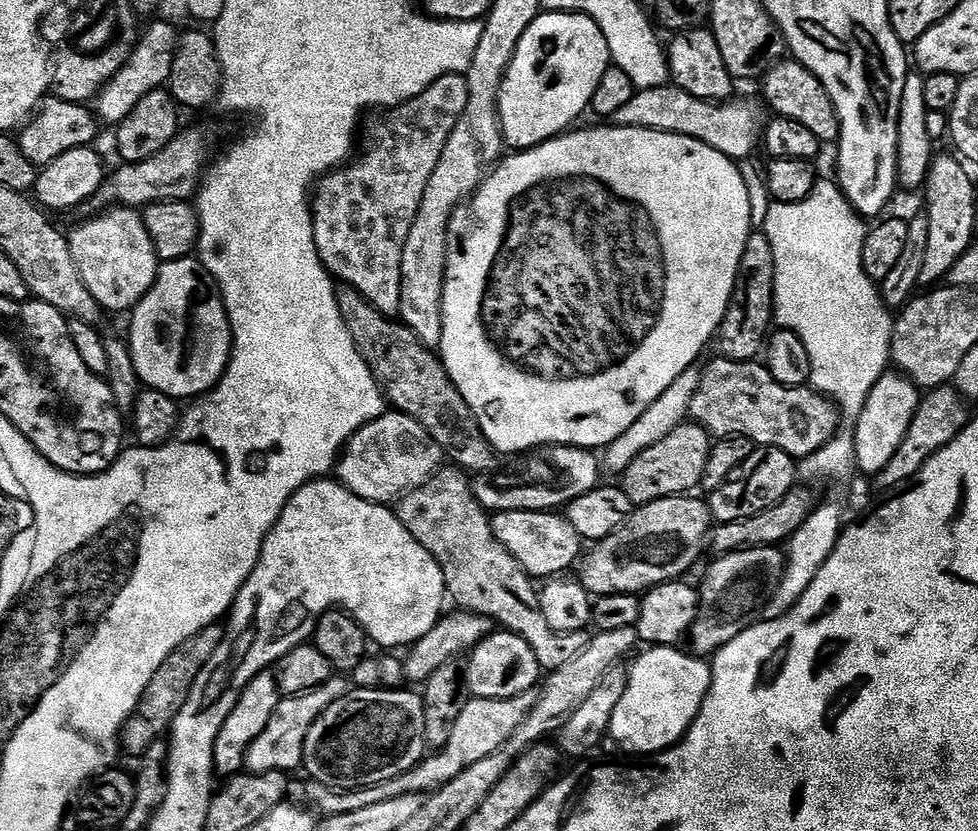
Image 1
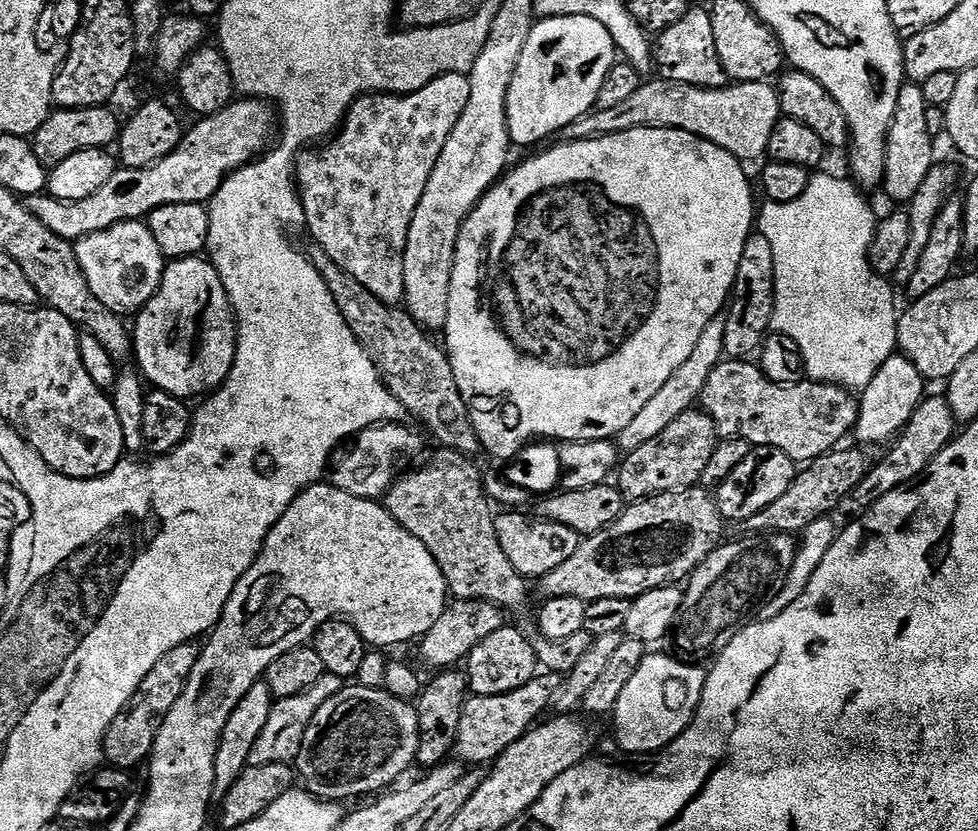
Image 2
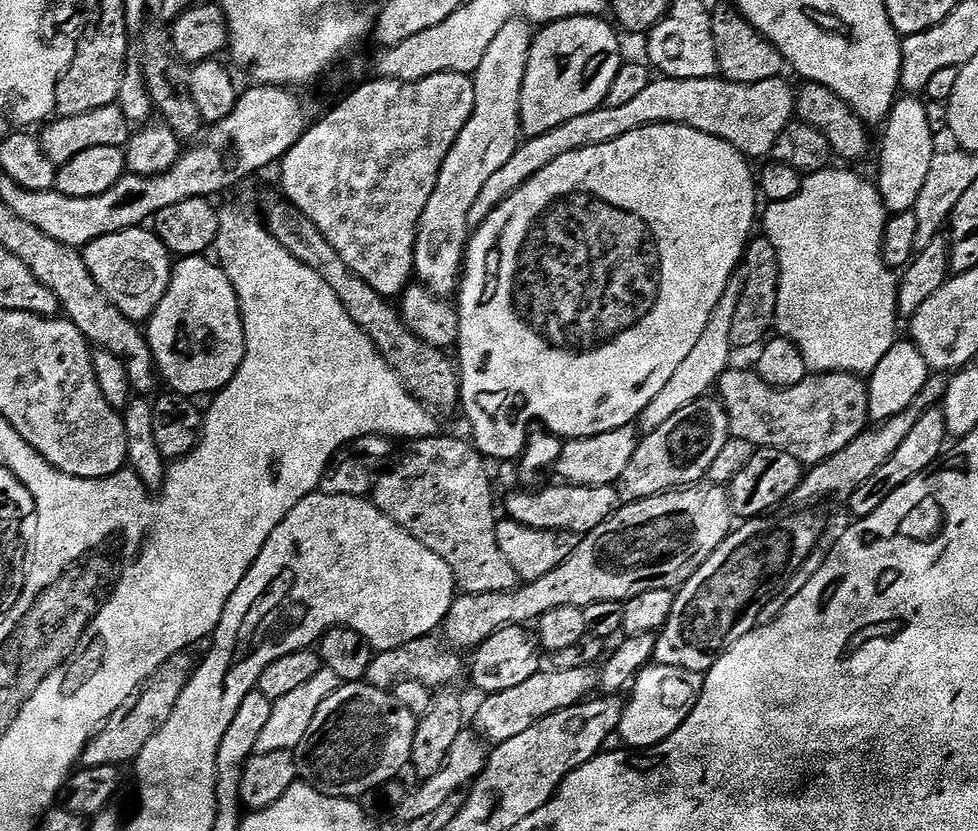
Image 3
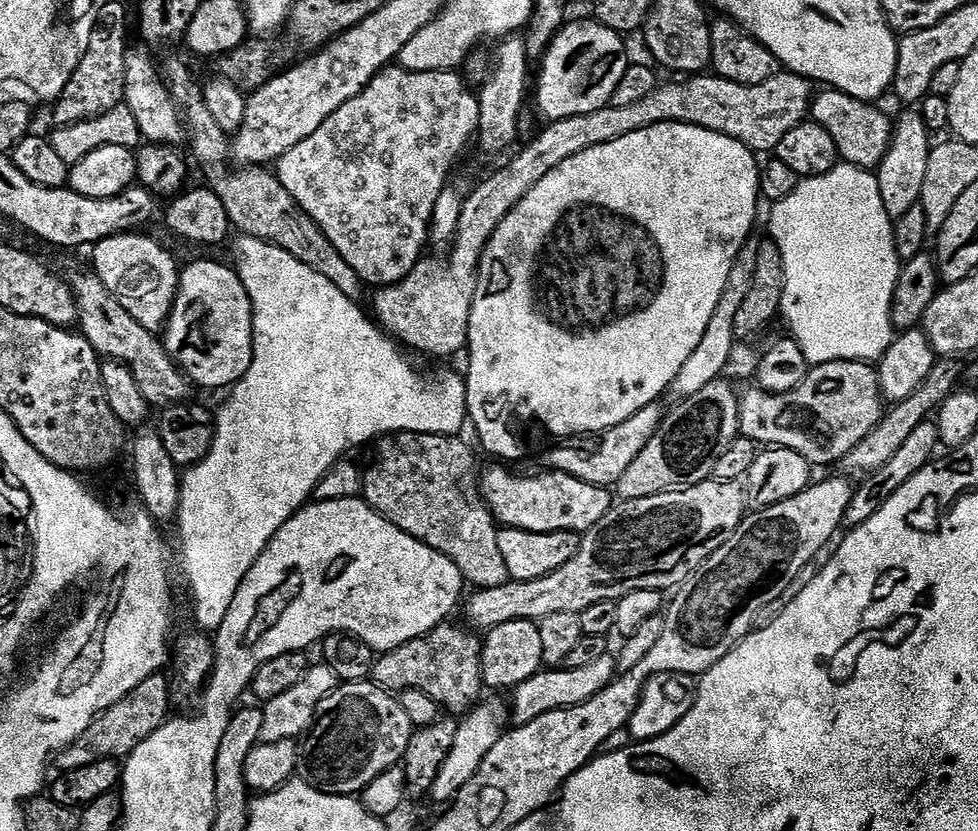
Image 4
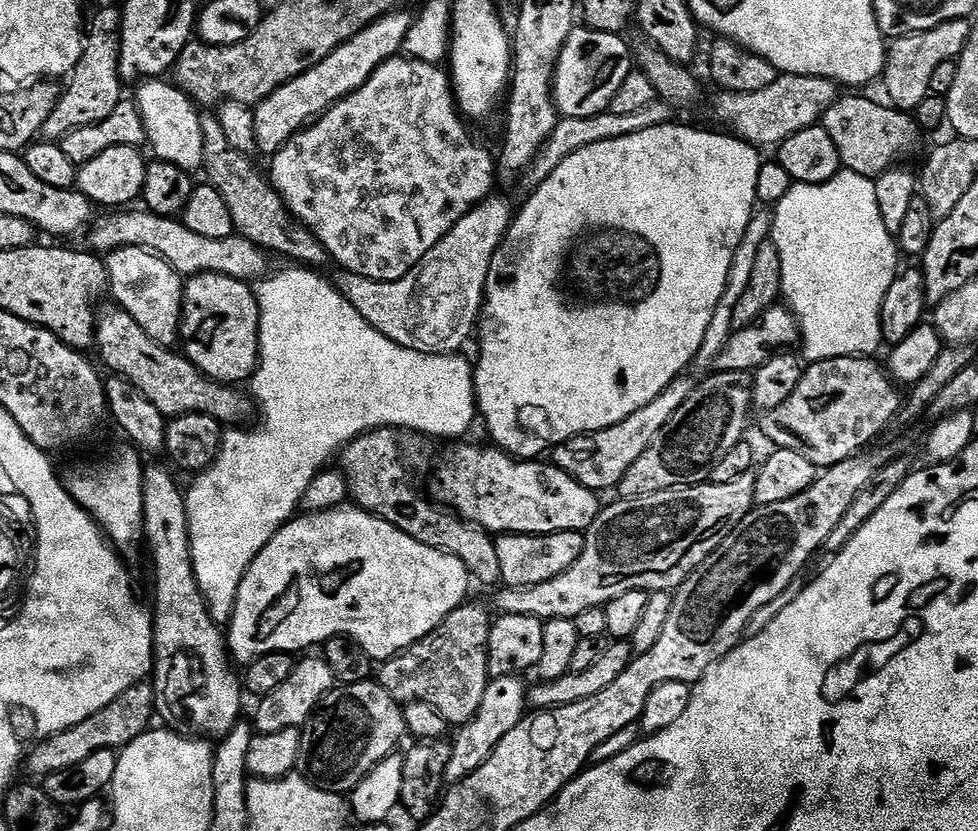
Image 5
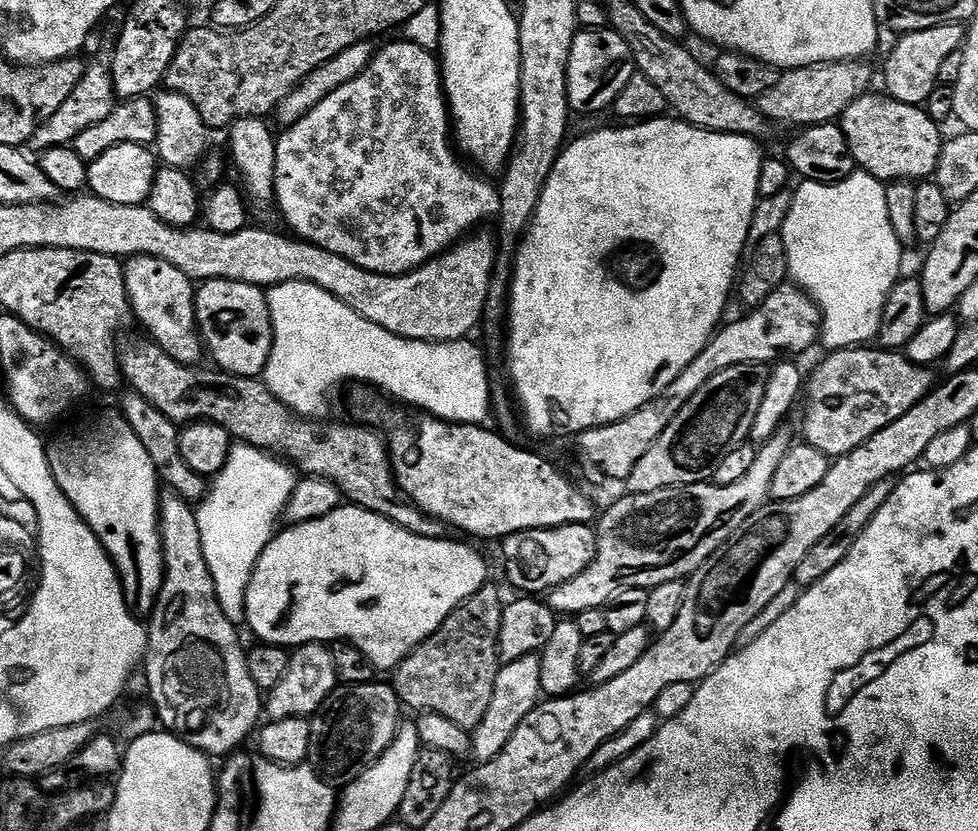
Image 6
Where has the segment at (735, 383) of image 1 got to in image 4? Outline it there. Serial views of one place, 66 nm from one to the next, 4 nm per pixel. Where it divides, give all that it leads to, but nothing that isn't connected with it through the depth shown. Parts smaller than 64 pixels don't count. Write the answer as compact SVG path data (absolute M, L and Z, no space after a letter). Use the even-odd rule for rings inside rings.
M863 360L817 364L793 392L774 395L751 386L740 397L740 435L758 446L785 448L802 454L809 464L835 465L884 417L886 401L880 392L880 373Z

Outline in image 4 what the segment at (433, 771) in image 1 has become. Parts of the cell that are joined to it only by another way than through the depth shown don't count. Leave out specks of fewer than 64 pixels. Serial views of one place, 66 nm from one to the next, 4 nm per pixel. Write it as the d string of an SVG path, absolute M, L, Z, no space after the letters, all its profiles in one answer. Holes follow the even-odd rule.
M612 654L598 658L598 662L587 664L587 666L578 666L577 668L561 666L555 670L535 672L530 678L526 678L526 682L519 684L511 693L511 723L519 726L526 722L534 722L534 718L542 718L542 714L547 712L553 712L559 708L578 706L582 702L594 698L594 694L598 694L606 685L612 683L617 675L618 660Z

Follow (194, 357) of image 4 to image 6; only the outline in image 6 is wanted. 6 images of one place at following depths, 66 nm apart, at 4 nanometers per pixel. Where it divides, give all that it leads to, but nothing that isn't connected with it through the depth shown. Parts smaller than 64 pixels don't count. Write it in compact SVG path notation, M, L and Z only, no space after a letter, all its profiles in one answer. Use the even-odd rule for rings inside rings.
M206 280L196 288L196 326L215 367L231 376L256 378L272 353L272 319L265 289L229 280Z

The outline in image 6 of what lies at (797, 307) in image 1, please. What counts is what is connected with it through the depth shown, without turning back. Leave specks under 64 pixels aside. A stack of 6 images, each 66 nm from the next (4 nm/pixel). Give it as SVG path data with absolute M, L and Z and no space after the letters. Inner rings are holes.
M859 170L853 172L845 180L840 180L837 184L813 184L811 182L804 182L799 186L801 187L800 189L795 189L792 205L790 206L790 214L786 218L782 229L786 254L788 255L788 275L799 287L803 288L811 296L812 301L819 308L820 319L822 321L820 340L822 344L825 344L825 349L859 348L867 345L879 337L880 323L882 322L882 314L888 301L888 295L890 294L890 290L896 285L897 280L901 279L902 276L902 272L900 272L900 244L902 244L902 240L901 237L897 236L896 225L893 224L890 218L888 188L881 181Z

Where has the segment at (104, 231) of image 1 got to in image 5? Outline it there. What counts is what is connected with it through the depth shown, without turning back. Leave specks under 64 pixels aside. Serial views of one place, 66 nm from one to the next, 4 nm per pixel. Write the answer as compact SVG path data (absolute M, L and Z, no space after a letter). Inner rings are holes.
M116 248L107 253L108 287L115 303L150 334L154 342L165 346L177 343L180 315L184 312L185 281L165 260L144 248Z

